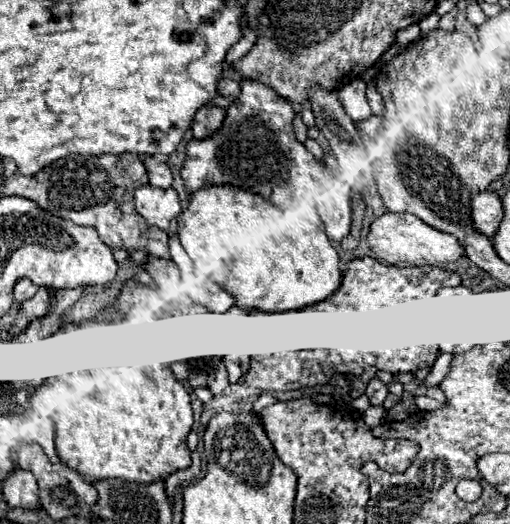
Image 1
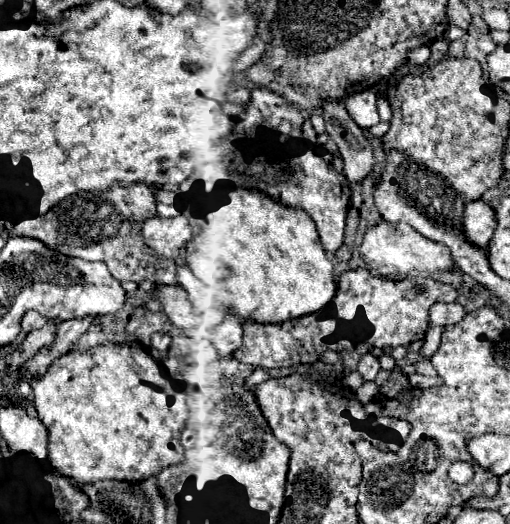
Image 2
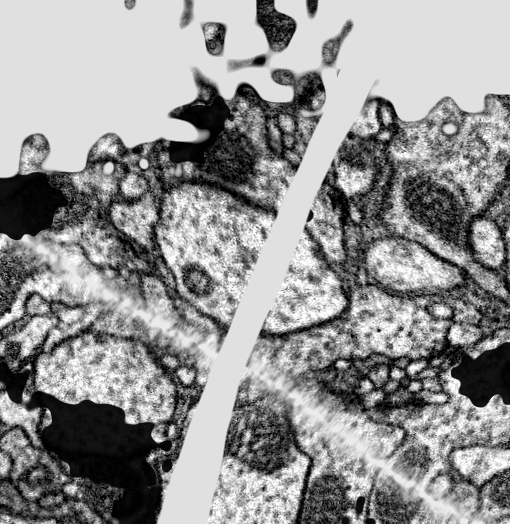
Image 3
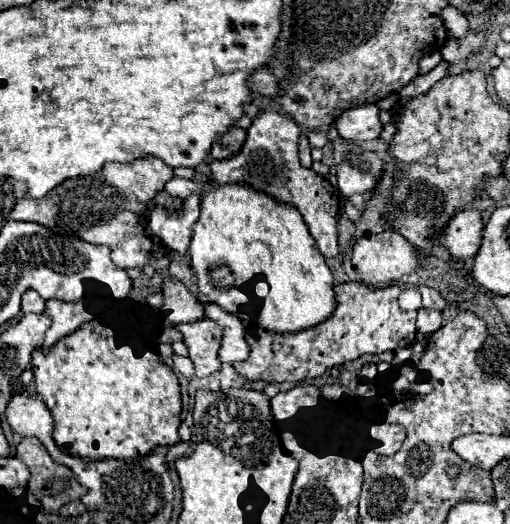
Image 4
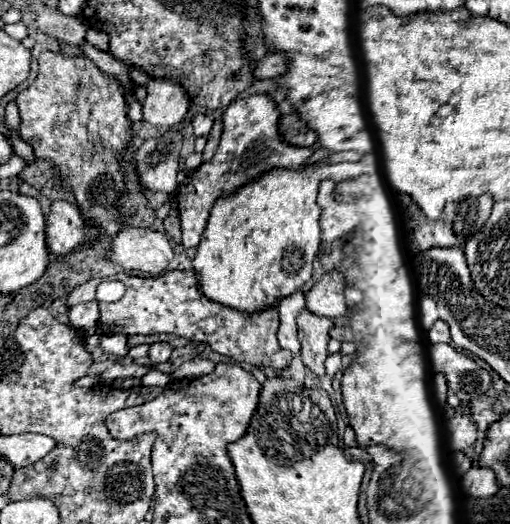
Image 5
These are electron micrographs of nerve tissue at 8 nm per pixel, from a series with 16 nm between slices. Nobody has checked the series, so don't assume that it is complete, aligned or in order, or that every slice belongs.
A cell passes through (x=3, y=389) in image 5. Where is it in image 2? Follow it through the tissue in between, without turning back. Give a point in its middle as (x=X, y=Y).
(x=403, y=492)

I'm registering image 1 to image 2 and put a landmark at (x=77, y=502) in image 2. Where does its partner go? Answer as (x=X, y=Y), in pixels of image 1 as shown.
(x=86, y=496)

